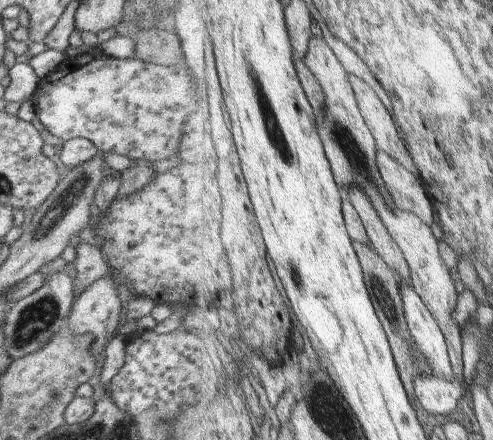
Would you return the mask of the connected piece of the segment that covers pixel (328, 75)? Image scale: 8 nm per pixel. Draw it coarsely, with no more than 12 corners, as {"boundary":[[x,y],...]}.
{"boundary":[[323,36],[305,58],[322,84],[318,132],[343,193],[364,190],[408,261],[463,382],[458,286],[439,234],[394,202],[350,74]]}

